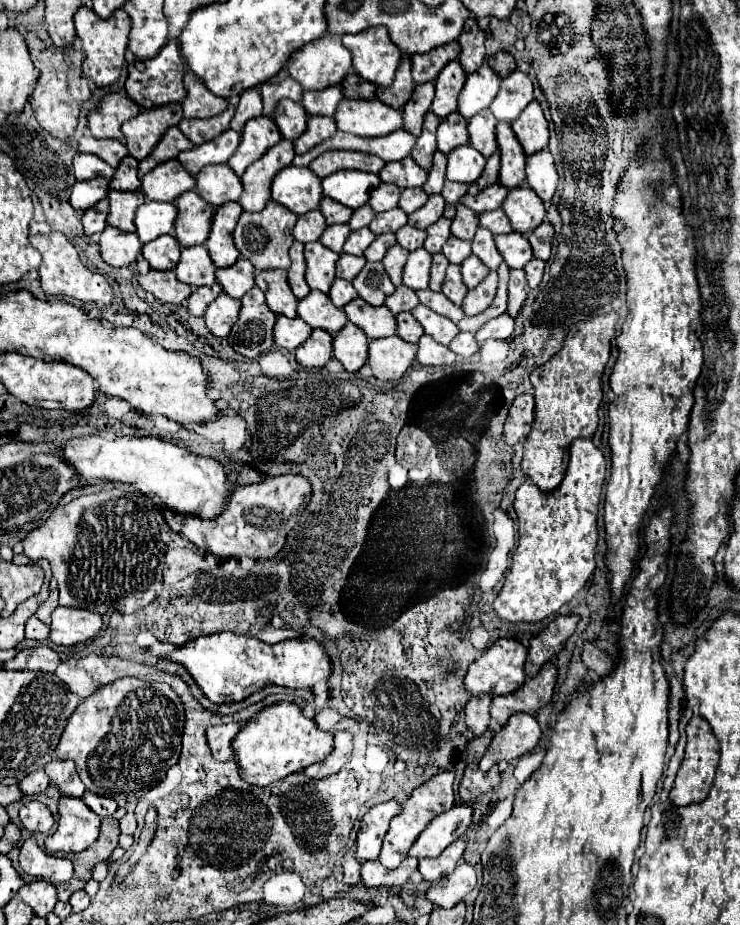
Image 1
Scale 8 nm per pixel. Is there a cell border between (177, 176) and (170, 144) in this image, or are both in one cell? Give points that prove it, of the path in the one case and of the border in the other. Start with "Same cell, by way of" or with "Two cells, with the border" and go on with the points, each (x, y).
Two cells, with the border (140, 178), (143, 178), (143, 175), (146, 175), (159, 163), (177, 158)

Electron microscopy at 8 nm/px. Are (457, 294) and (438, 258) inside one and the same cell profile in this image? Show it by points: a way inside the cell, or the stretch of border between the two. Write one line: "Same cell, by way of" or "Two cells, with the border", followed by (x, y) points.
Two cells, with the border (441, 291), (441, 287), (443, 286), (447, 274), (447, 269), (449, 268), (450, 264)

